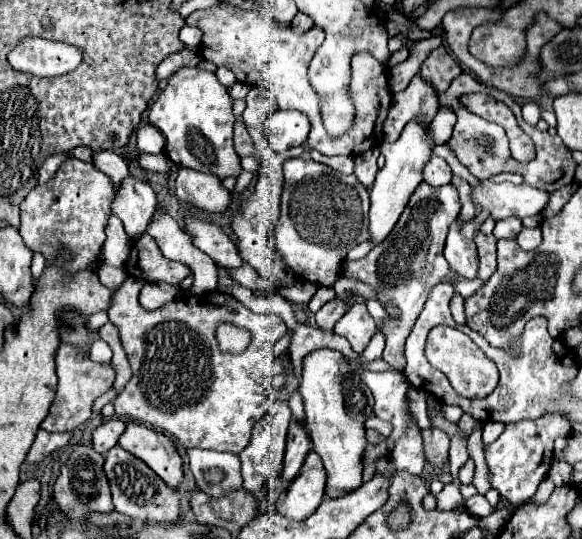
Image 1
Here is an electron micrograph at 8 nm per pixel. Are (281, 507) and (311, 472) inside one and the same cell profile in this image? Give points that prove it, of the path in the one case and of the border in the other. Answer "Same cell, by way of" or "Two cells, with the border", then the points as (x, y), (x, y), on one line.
Same cell, by way of (293, 496), (307, 487)

